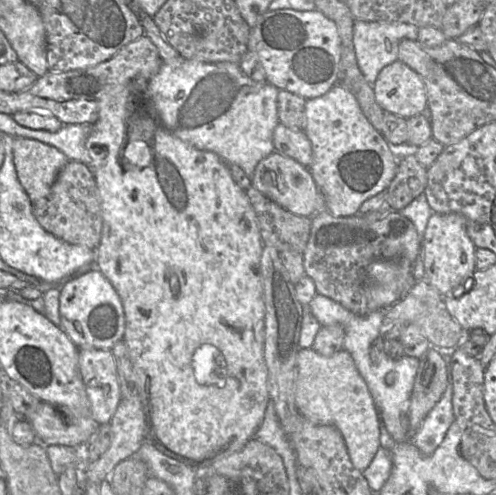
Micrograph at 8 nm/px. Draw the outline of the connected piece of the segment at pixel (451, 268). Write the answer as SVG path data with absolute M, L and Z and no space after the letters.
M437 213L430 216L424 235L422 237L422 255L425 270L425 280L435 288L443 297L452 296L452 290L465 282L471 281L471 274L475 271L476 247L470 239L466 230L464 216L459 213Z

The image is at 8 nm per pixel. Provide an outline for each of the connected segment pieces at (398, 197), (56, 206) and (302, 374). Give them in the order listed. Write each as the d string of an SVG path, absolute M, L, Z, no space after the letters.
M414 150L401 154L396 174L386 189L386 198L393 211L410 204L427 184L427 168L417 160Z
M68 161L48 195L32 205L32 212L41 227L53 236L69 244L97 249L102 232L101 200L95 178L85 164Z
M300 349L297 354L296 405L303 417L315 425L332 425L341 433L353 466L363 472L380 449L380 417L366 382L358 372L349 352L340 350L325 357L314 349Z

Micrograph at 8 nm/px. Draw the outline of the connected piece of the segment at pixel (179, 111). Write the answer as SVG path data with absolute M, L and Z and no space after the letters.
M185 59L184 63L179 67L172 67L165 63L162 64L159 72L151 78L147 85L145 90L145 103L147 103L147 111L152 113L166 130L198 149L215 153L227 164L239 165L244 170L247 177L251 179L257 164L275 150L273 145L273 133L279 123L277 111L278 92L279 89L267 81L257 82L247 77L241 71L239 64L230 62L204 63Z

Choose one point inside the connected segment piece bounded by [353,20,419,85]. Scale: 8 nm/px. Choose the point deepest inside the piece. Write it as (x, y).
(376, 44)

